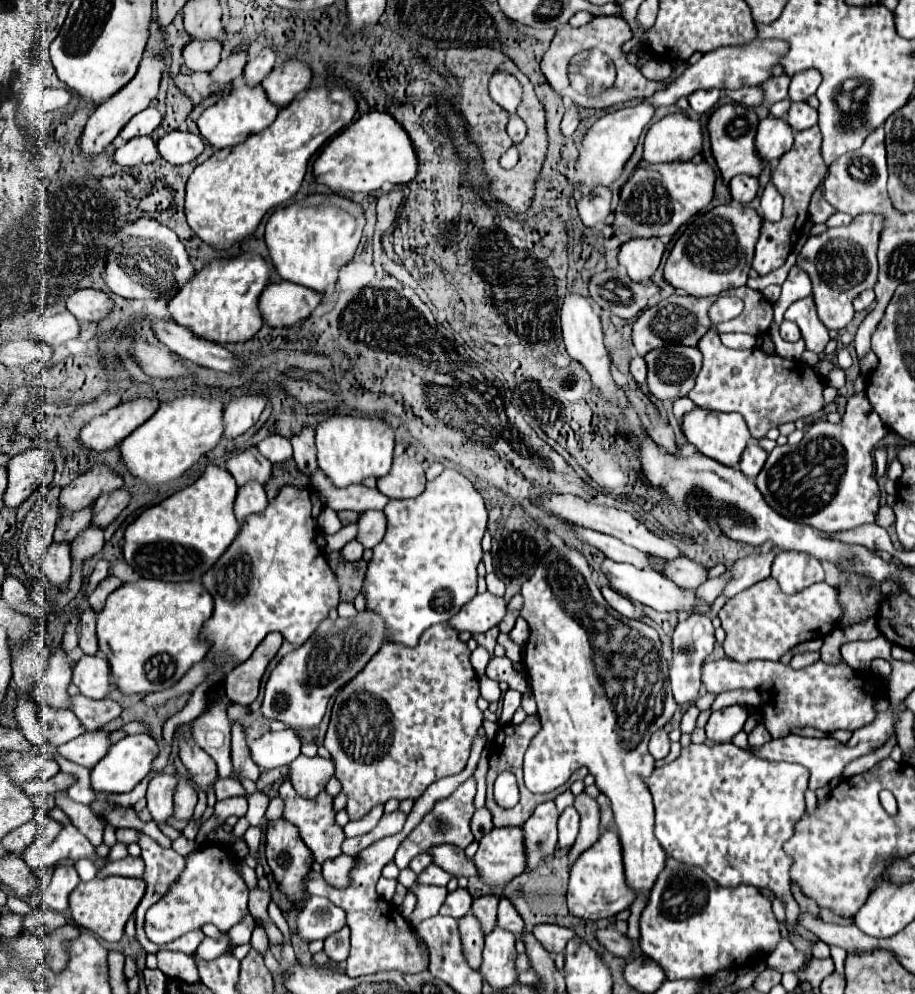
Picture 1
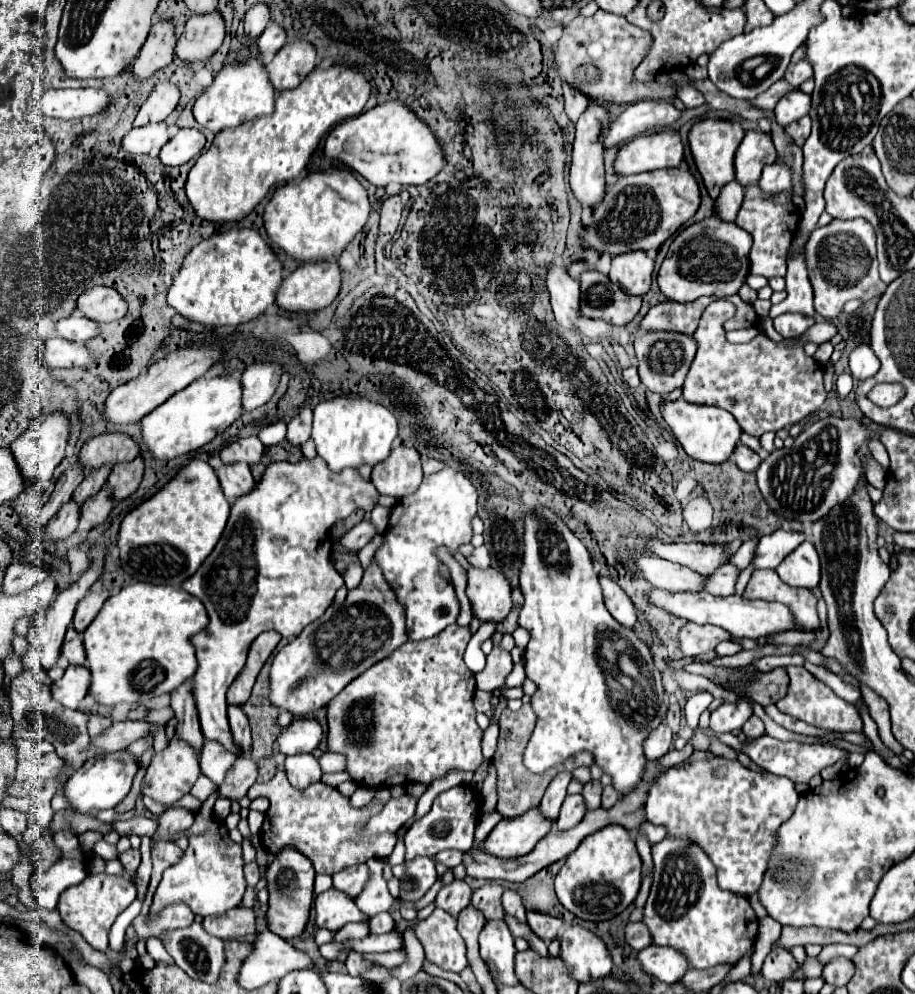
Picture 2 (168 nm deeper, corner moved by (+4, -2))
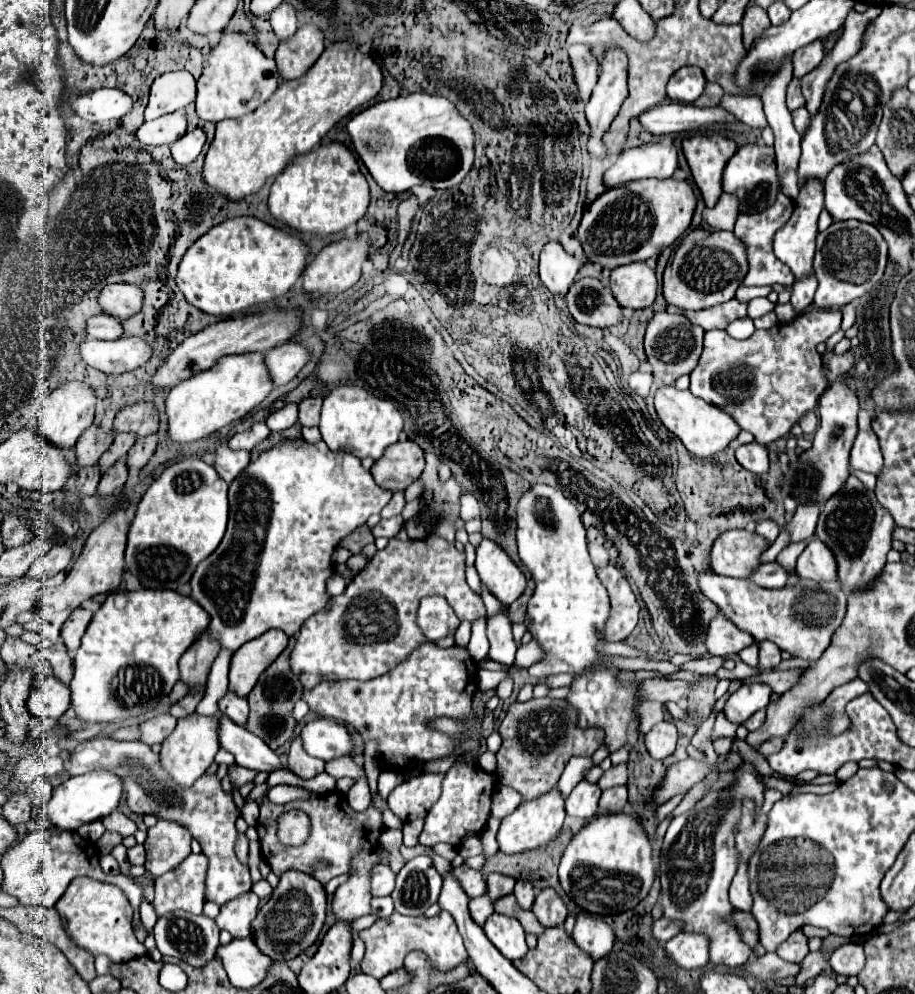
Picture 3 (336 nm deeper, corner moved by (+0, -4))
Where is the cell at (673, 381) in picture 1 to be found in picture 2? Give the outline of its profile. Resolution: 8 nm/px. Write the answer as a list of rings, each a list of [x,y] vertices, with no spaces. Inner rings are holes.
[[[647,332],[647,334],[641,334],[635,340],[635,354],[637,354],[637,360],[639,360],[641,384],[647,390],[657,392],[661,396],[669,394],[675,388],[681,388],[683,382],[685,382],[685,376],[691,368],[695,352],[697,352],[697,344],[693,340],[693,336],[675,334],[675,332]]]

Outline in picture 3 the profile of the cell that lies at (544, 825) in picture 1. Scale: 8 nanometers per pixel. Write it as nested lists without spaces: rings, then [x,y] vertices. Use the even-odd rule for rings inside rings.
[[[575,756],[569,760],[569,764],[565,766],[557,788],[561,790],[563,796],[569,796],[571,790],[579,784],[579,780],[585,778],[585,770],[589,772],[593,768],[593,760],[591,758],[583,758],[583,756]]]

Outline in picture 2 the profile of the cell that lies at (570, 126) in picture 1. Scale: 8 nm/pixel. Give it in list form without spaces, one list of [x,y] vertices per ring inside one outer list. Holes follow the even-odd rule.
[[[563,84],[563,94],[565,94],[565,112],[567,112],[569,120],[575,124],[579,120],[579,116],[587,110],[589,98],[583,92],[569,88],[567,84]]]

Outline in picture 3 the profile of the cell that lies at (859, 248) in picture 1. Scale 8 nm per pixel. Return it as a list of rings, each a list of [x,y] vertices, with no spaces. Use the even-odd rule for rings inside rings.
[[[859,220],[833,222],[827,230],[817,234],[817,252],[813,260],[815,276],[819,278],[819,288],[815,292],[817,308],[841,308],[865,292],[869,292],[885,272],[887,264],[887,242],[873,224]]]

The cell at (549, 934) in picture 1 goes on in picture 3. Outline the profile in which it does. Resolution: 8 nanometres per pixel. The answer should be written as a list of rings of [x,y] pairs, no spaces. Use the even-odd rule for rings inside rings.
[[[543,888],[533,904],[533,914],[545,926],[561,926],[567,918],[567,906],[553,888]]]

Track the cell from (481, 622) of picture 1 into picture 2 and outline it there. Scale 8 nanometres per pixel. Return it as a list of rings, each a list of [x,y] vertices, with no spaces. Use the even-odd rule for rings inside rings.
[[[471,568],[467,582],[467,596],[471,602],[471,612],[481,622],[499,622],[511,610],[511,588],[507,578],[489,568],[487,572]]]

